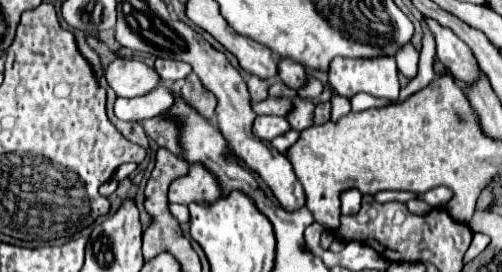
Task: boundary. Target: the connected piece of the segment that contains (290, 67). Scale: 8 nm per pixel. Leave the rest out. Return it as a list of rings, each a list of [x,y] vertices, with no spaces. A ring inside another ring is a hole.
[[[279,60],[279,78],[293,90],[301,90],[307,84],[307,72],[293,60]]]

